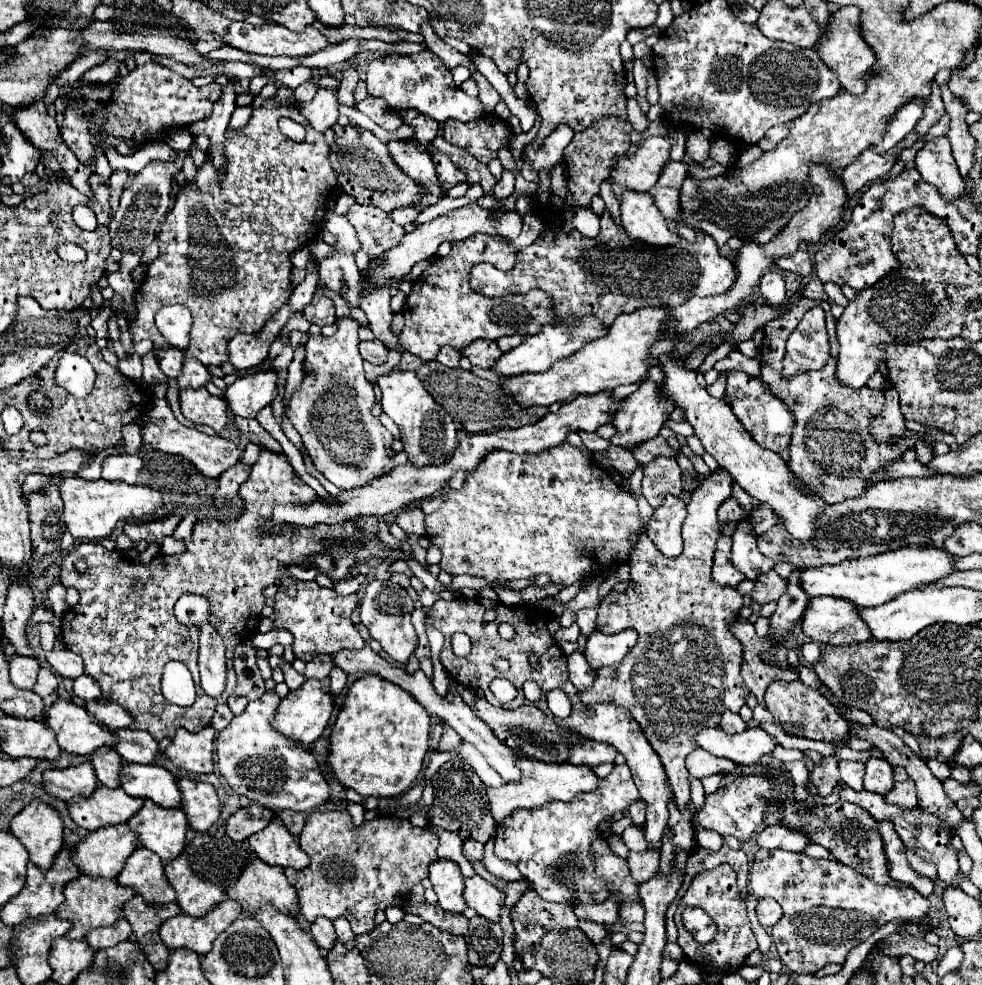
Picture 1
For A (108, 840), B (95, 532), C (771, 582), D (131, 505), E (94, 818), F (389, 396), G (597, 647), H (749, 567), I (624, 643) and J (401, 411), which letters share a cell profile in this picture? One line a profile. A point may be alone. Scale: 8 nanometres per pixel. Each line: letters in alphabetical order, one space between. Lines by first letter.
A
B D
C
E
F J
G I
H

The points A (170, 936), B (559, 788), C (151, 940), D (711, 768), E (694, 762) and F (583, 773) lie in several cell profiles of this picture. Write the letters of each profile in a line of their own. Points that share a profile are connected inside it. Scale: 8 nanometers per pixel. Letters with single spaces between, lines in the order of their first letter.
A
B F
C
D E

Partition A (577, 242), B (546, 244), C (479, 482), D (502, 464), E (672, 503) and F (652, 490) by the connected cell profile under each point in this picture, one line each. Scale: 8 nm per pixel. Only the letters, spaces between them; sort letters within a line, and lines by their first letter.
A B
C D
E
F

